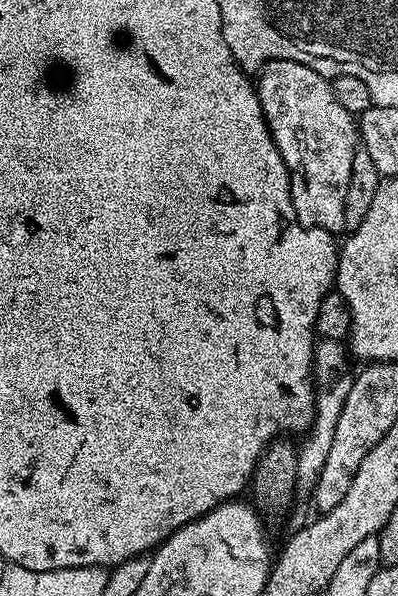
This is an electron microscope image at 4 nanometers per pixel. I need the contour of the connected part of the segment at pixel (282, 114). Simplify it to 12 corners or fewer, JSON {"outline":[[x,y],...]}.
{"outline":[[267,61],[257,89],[297,220],[342,235],[356,115],[324,74]]}

